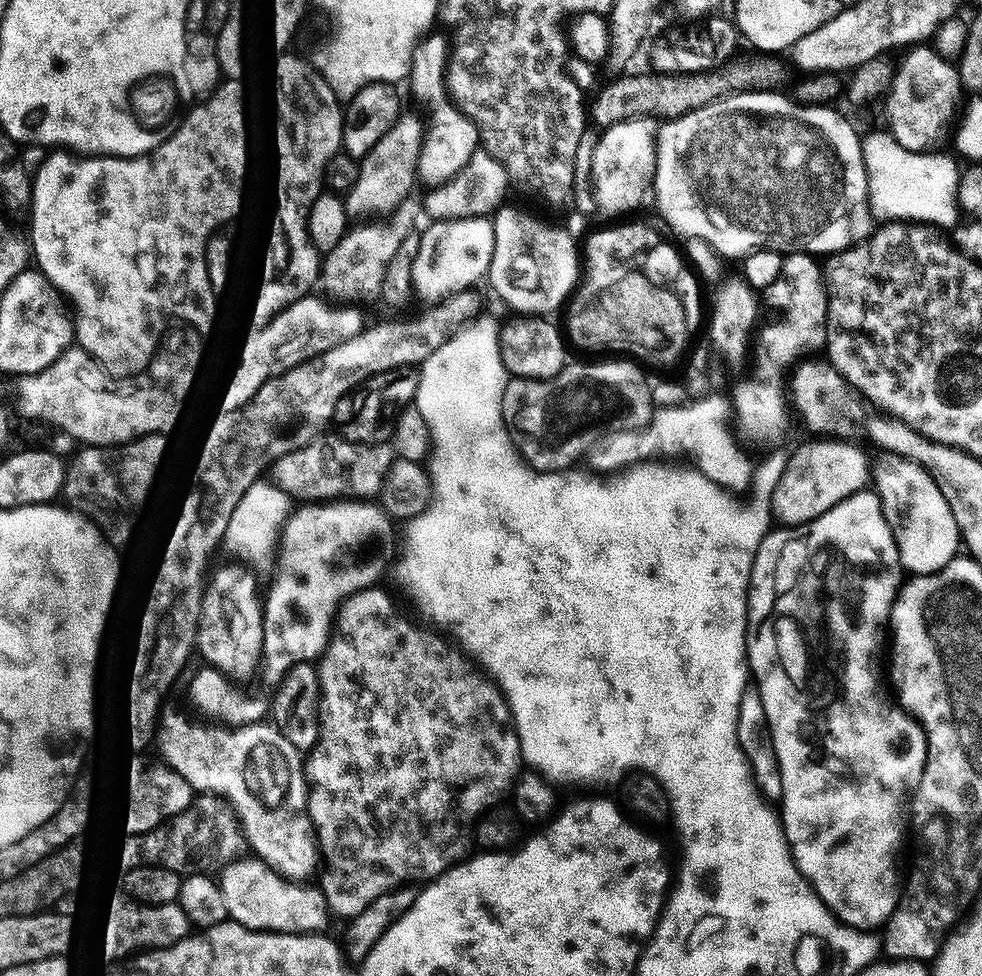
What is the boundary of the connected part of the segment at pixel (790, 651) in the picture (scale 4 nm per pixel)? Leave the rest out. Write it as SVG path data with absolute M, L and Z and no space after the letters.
M865 490L865 491L862 491L862 492L855 492L855 494L854 494L854 495L853 495L853 496L847 496L847 498L846 498L846 499L844 499L844 500L843 500L843 501L842 501L842 502L838 502L838 506L834 506L834 507L833 507L833 508L831 508L831 509L830 509L830 510L826 510L826 514L822 514L822 515L821 515L821 516L819 516L819 517L818 517L818 518L814 518L814 519L813 519L813 520L810 520L810 521L808 521L808 523L807 523L807 524L797 524L797 525L795 525L795 526L776 526L776 527L773 527L773 528L772 528L772 529L771 529L771 531L769 531L769 532L768 532L768 533L767 533L767 535L765 535L765 537L764 537L764 541L763 541L763 542L762 542L762 543L761 543L761 544L760 544L760 545L759 545L759 546L758 546L758 550L757 550L757 551L756 551L756 557L755 557L755 558L754 558L754 560L753 560L753 562L752 562L752 573L751 573L751 574L750 574L750 580L749 580L749 582L748 582L748 634L747 634L747 637L746 637L746 643L747 643L747 645L748 645L748 667L749 667L749 669L750 669L750 676L751 676L751 679L752 679L752 680L753 680L753 681L754 681L754 686L755 686L755 687L756 687L756 689L758 689L758 691L759 691L759 692L760 692L760 698L761 698L761 702L762 702L762 706L763 706L763 707L764 707L764 723L765 723L765 724L767 724L767 725L768 725L768 733L769 733L769 734L770 734L770 738L771 738L771 739L772 739L772 745L773 745L773 746L774 746L774 754L775 754L775 755L776 755L776 761L777 761L777 762L778 762L778 766L779 766L779 767L780 767L780 778L781 778L781 780L782 780L782 794L781 794L781 795L780 795L780 799L779 799L779 801L778 801L778 815L779 815L779 817L780 817L780 823L781 823L781 824L783 824L783 826L784 826L784 837L785 837L785 839L787 839L787 840L788 840L788 849L789 849L789 851L791 851L791 852L792 852L792 861L793 861L793 863L795 863L795 864L796 864L796 868L797 868L797 869L798 869L798 871L799 871L799 872L800 872L800 873L801 873L801 875L803 875L803 876L804 876L804 878L805 878L805 880L807 880L807 881L808 881L808 883L809 883L809 884L811 884L811 886L812 886L812 889L813 889L813 891L815 891L815 892L816 892L816 894L817 894L817 896L819 896L819 898L820 898L820 901L821 901L821 902L822 902L822 903L823 903L823 904L824 904L824 907L825 907L825 908L827 908L827 909L828 909L828 911L829 911L829 912L831 912L831 913L832 913L832 915L833 915L833 916L835 916L835 917L836 917L836 919L837 919L837 921L839 921L839 923L841 923L841 924L843 924L843 925L845 925L845 926L847 926L847 927L850 927L850 928L858 928L858 929L861 929L861 930L880 930L880 929L883 929L883 927L884 927L884 925L885 925L885 924L887 924L887 922L888 922L888 920L889 920L889 918L891 918L891 917L892 917L892 911L893 911L893 910L894 910L894 909L896 909L896 902L897 902L897 900L899 900L899 899L900 899L900 894L901 894L901 891L902 891L902 876L899 876L899 874L898 874L898 873L896 873L896 855L898 855L898 854L899 854L899 852L900 852L900 847L902 847L902 846L903 846L903 844L904 844L904 831L905 831L905 832L906 832L906 833L907 833L907 832L908 832L908 831L909 831L909 828L910 828L910 805L911 805L911 802L912 802L912 797L913 797L913 795L914 795L914 793L915 793L915 791L916 791L916 787L917 787L917 786L918 786L918 782L922 782L922 770L923 770L923 769L924 769L924 763L925 763L925 762L926 762L926 750L927 750L927 749L928 749L928 743L927 743L927 742L926 742L926 740L925 740L925 738L924 738L924 732L923 732L923 730L921 730L921 729L920 729L920 724L919 724L919 723L918 723L918 722L917 722L917 721L916 721L916 718L915 718L915 716L909 716L909 715L908 715L908 713L907 713L907 712L905 712L905 711L904 711L904 709L903 709L903 708L901 708L901 707L900 707L900 705L899 705L899 703L897 703L897 701L896 701L896 700L895 700L895 699L893 699L893 697L892 697L892 696L891 696L891 695L890 695L890 692L889 692L889 689L888 689L888 688L887 688L887 687L886 687L886 684L885 684L885 688L886 688L886 689L884 689L884 684L883 684L883 682L882 682L882 681L880 681L880 672L881 672L881 676L882 676L882 664L879 664L879 662L878 662L878 661L876 661L876 659L878 659L878 658L879 658L879 656L880 656L880 643L882 643L882 642L883 642L883 640L884 640L884 643L885 643L885 640L886 640L886 629L887 629L887 628L888 628L888 627L889 627L889 624L890 624L890 611L891 611L891 609L892 609L892 603L893 603L893 601L894 601L894 600L895 600L895 598L896 598L896 593L897 593L897 592L899 592L899 590L900 590L900 586L901 586L901 583L902 583L902 569L901 569L901 566L900 566L900 555L899 555L899 554L898 554L898 550L897 550L897 549L896 549L896 538L895 538L895 536L893 536L893 535L892 535L892 527L891 527L891 526L889 526L889 524L888 524L888 523L887 523L887 522L886 522L886 518L885 518L885 517L884 517L884 511L882 511L882 510L881 510L881 508L880 508L880 498L879 498L879 496L877 496L877 495L876 495L876 493L875 493L875 491L872 491L872 490Z

